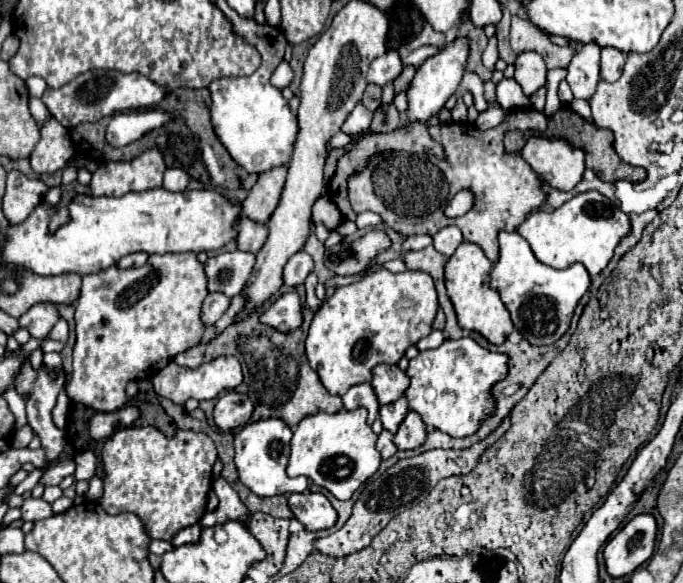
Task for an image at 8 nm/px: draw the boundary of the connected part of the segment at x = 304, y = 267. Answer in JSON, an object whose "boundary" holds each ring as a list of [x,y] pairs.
{"boundary":[[[298,251],[294,253],[288,263],[284,265],[284,285],[288,287],[296,287],[300,283],[304,283],[306,275],[314,269],[312,257],[306,251]]]}

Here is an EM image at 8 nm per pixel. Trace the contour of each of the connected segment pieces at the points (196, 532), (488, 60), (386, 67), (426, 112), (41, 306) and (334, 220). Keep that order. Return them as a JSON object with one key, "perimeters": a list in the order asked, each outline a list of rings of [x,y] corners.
{"perimeters":[[[[196,523],[196,525],[190,525],[190,527],[186,527],[186,529],[182,529],[182,531],[178,531],[174,537],[172,537],[172,545],[174,547],[178,547],[178,545],[184,545],[184,543],[192,543],[192,541],[196,541],[198,537],[200,537],[200,531],[202,531],[202,527]]],[[[488,39],[488,47],[486,47],[484,55],[482,55],[482,61],[484,61],[484,65],[486,65],[490,71],[494,71],[494,65],[496,65],[496,61],[498,61],[496,39]]],[[[388,51],[384,57],[378,57],[376,61],[372,61],[370,69],[368,69],[368,81],[374,85],[384,85],[392,79],[396,79],[402,71],[402,63],[396,51]]],[[[456,37],[454,41],[440,47],[440,51],[432,57],[428,57],[416,71],[408,93],[408,121],[428,121],[434,113],[438,113],[444,103],[456,93],[462,75],[464,75],[464,63],[470,55],[470,39],[468,37]]],[[[36,303],[20,317],[20,325],[28,329],[32,337],[46,337],[58,319],[60,315],[54,303]]],[[[326,195],[314,203],[314,223],[324,223],[328,229],[336,229],[342,221],[342,213],[336,209],[336,203],[330,201]]]]}

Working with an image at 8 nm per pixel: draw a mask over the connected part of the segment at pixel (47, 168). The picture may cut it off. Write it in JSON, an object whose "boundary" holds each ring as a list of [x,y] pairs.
{"boundary":[[[48,119],[42,127],[42,137],[30,155],[32,171],[40,175],[56,173],[66,167],[72,155],[74,145],[68,137],[68,129],[62,127],[56,119]]]}

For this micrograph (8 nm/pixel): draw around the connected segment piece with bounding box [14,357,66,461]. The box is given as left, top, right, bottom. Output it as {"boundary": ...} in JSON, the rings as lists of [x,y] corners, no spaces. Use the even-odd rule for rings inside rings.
{"boundary":[[[26,357],[14,377],[14,387],[16,391],[24,397],[26,401],[26,413],[28,413],[28,425],[34,429],[34,433],[40,437],[42,441],[42,449],[46,449],[46,457],[48,461],[52,461],[52,457],[58,457],[58,453],[64,449],[66,439],[64,439],[64,431],[60,431],[54,423],[52,423],[52,409],[56,405],[56,399],[60,395],[60,389],[64,387],[66,381],[66,371],[52,371],[50,367],[46,367],[44,363],[34,369],[34,365],[30,363],[30,357]]]}

